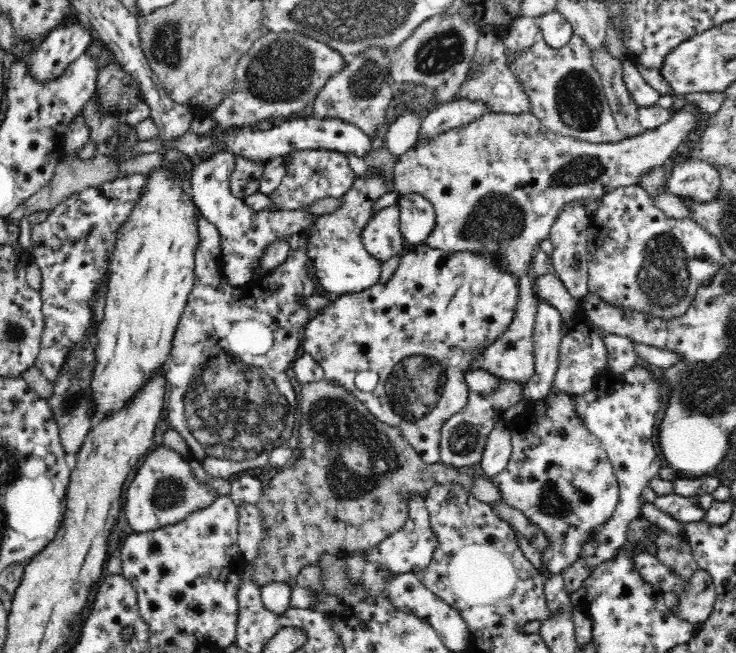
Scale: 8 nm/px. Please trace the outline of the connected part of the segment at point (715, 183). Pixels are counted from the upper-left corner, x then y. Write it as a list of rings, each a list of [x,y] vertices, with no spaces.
[[[686,160],[674,165],[668,178],[668,192],[689,198],[696,204],[716,200],[720,188],[720,172],[701,160]]]

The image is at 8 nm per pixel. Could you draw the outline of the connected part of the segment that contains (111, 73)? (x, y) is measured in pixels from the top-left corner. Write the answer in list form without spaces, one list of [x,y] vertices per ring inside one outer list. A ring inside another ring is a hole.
[[[114,56],[106,62],[96,74],[96,90],[93,98],[97,110],[109,116],[123,118],[136,110],[140,102],[144,102],[144,91],[140,81],[126,71]]]

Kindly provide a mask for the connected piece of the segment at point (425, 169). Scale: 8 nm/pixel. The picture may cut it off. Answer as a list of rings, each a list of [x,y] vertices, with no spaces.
[[[685,104],[682,108],[672,114],[672,118],[670,118],[668,124],[659,126],[656,130],[648,130],[636,136],[626,137],[620,142],[613,143],[610,141],[593,143],[570,135],[561,135],[552,132],[546,125],[543,125],[540,122],[540,119],[534,113],[496,113],[486,111],[478,118],[470,121],[466,126],[448,130],[448,132],[436,136],[436,138],[430,140],[430,142],[417,144],[412,147],[411,150],[408,150],[408,152],[397,158],[393,170],[392,188],[397,190],[400,195],[406,195],[408,193],[420,194],[433,208],[433,214],[435,215],[434,228],[432,228],[432,232],[426,236],[426,240],[422,242],[422,245],[428,247],[428,249],[442,250],[444,253],[466,253],[468,251],[468,253],[472,253],[472,255],[476,255],[476,257],[488,257],[488,259],[492,259],[492,263],[496,263],[496,265],[502,269],[502,273],[506,273],[506,275],[516,278],[517,281],[518,298],[516,298],[516,308],[514,308],[512,318],[505,326],[505,329],[491,343],[488,343],[477,355],[474,355],[471,358],[470,364],[468,364],[468,372],[484,370],[486,373],[496,376],[497,378],[512,379],[512,381],[518,381],[524,384],[528,378],[534,374],[533,343],[531,336],[535,314],[536,311],[538,311],[538,297],[536,296],[535,285],[533,284],[532,279],[532,263],[533,257],[538,252],[539,245],[549,238],[549,232],[556,215],[567,202],[595,200],[600,198],[603,194],[606,194],[608,191],[613,191],[616,187],[636,185],[639,176],[644,171],[647,171],[654,165],[666,162],[669,155],[681,146],[680,143],[691,137],[690,132],[698,125],[700,114],[702,114],[702,112],[699,112],[697,108]]]

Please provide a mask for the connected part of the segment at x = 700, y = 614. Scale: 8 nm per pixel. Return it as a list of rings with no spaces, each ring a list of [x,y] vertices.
[[[699,569],[692,575],[686,592],[679,595],[678,605],[672,614],[689,623],[704,622],[712,612],[716,597],[713,579],[703,569]]]

